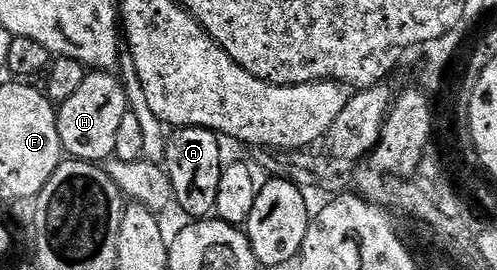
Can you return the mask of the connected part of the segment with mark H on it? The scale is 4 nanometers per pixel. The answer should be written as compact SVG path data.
M111 71L88 72L85 83L81 83L77 95L73 95L73 99L65 99L65 103L58 106L59 134L63 152L68 158L102 163L114 154L121 119L129 111L123 85L114 77L115 75Z

